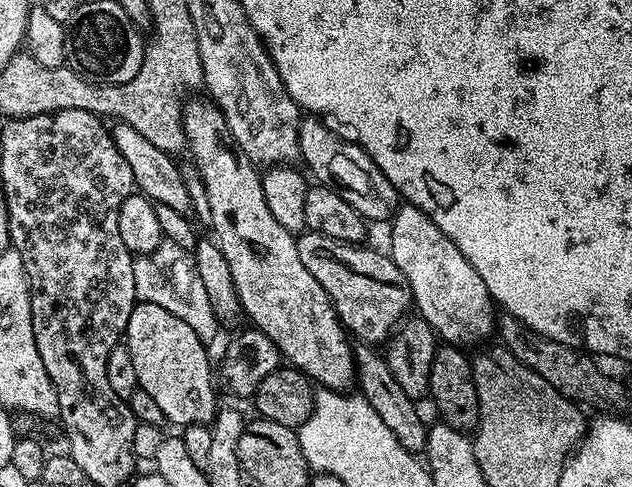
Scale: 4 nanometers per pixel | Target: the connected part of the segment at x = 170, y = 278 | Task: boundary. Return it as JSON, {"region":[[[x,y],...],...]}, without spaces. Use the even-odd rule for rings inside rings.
{"region":[[[163,242],[158,251],[148,256],[137,256],[133,261],[133,273],[140,303],[171,310],[175,318],[183,318],[183,322],[187,322],[187,326],[191,326],[191,330],[195,330],[195,334],[203,341],[212,342],[216,338],[219,321],[211,302],[207,302],[207,290],[199,279],[196,264],[188,255],[182,254],[179,246]]]}

